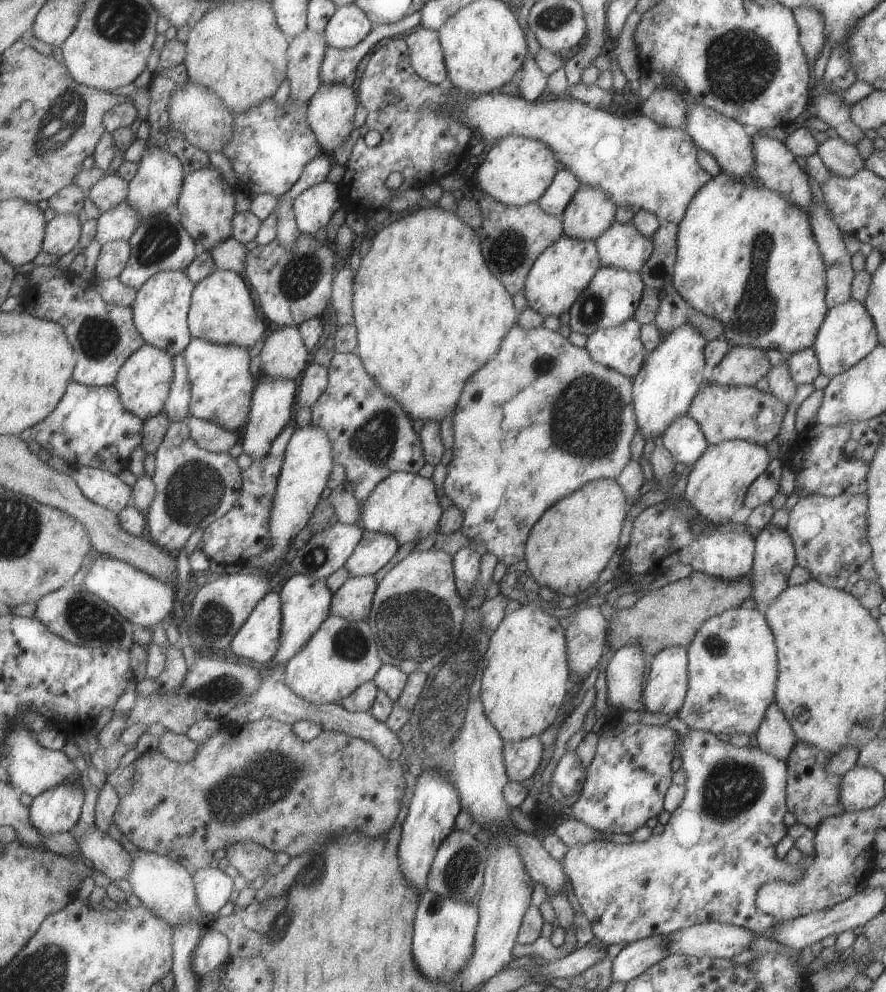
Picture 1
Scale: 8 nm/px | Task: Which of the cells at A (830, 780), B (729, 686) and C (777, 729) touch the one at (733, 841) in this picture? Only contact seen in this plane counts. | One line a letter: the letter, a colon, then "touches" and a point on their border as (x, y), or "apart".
A: touches (785, 786)
B: touches (703, 730)
C: touches (770, 755)

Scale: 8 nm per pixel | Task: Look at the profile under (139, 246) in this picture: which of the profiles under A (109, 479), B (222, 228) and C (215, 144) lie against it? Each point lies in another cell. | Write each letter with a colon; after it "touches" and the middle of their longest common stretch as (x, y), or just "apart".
A: apart
B: touches (189, 235)
C: apart

